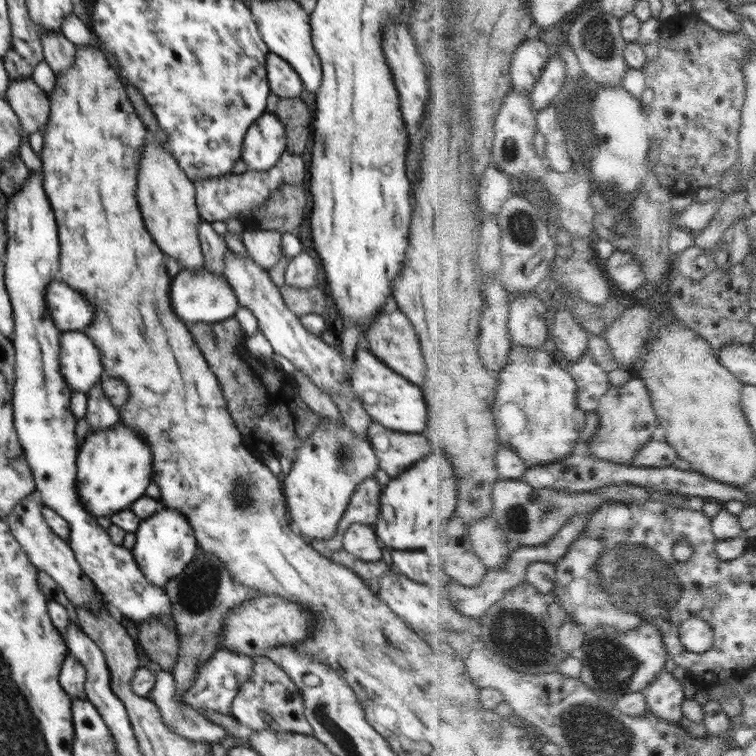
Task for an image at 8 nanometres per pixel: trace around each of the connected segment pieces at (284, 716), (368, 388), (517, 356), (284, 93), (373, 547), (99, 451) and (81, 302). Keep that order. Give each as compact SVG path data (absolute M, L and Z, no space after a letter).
M265 655L254 656L252 659L251 675L239 686L231 704L231 716L248 731L272 730L272 732L313 735L312 726L304 716L304 701L298 686L280 665Z
M357 349L349 376L352 392L361 400L365 411L371 416L373 422L396 432L422 433L422 430L425 430L427 406L422 396L422 390L392 371L371 351Z
M513 345L512 356L506 368L496 375L499 380L499 397L496 401L496 420L500 438L526 459L530 467L552 464L568 458L581 445L581 437L589 421L587 411L579 405L579 382L570 372L570 367L561 368L554 355L542 348Z
M268 53L266 59L267 84L271 92L280 98L299 96L305 86L299 74L277 54Z
M351 524L343 534L341 547L346 553L368 562L382 559L382 545L371 525Z
M118 422L106 430L94 430L85 438L77 454L76 488L80 496L83 508L88 510L92 517L109 517L128 509L129 506L140 497L143 497L146 488L152 480L152 452L150 448L140 440L140 433Z
M59 280L47 286L46 303L53 323L61 332L82 331L94 317L94 309L84 294Z

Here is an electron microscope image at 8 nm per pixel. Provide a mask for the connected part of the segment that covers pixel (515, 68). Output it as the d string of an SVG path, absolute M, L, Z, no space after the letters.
M526 40L516 52L512 65L514 87L522 92L533 93L544 69L552 59L552 50L544 40Z

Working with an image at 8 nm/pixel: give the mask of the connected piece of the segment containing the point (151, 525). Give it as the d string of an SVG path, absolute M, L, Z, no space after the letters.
M163 507L152 517L140 521L134 533L136 541L131 549L133 557L147 582L154 586L164 588L170 579L178 576L193 561L199 551L190 522L182 513L174 512L171 508Z

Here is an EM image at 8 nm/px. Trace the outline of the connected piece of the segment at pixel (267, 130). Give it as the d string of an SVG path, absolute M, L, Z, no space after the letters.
M269 112L248 127L244 135L241 159L250 170L270 170L284 154L287 145L284 125Z

